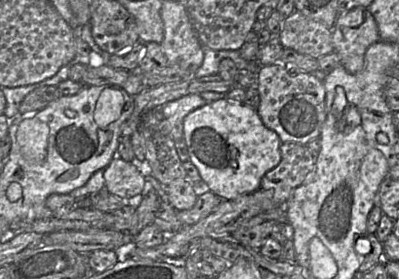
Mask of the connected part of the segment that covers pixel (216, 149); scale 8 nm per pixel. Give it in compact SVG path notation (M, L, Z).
M229 99L208 102L184 118L183 130L192 163L209 190L223 200L257 191L262 177L281 160L278 134L268 129L257 110L245 103Z

